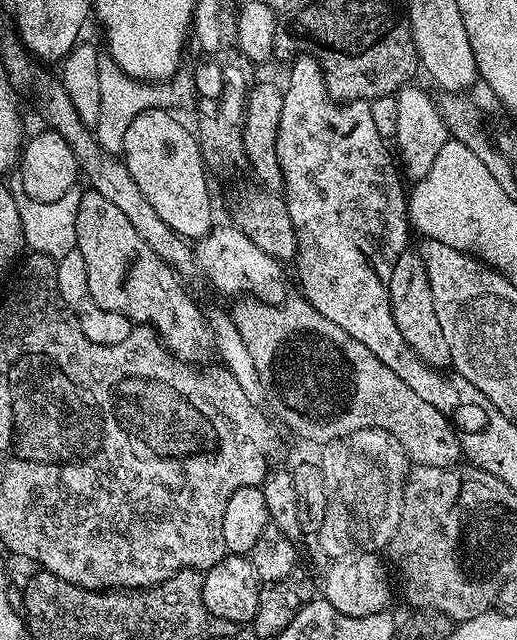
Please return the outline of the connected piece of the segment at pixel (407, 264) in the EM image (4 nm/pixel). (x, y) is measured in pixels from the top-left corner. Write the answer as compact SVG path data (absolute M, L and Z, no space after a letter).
M414 249L404 250L395 262L393 276L389 280L389 300L393 320L397 320L397 328L401 328L409 348L413 348L421 361L433 368L450 367L449 340L445 340L445 332L441 332L441 323L437 321L437 308L433 308L433 288L429 288L425 264Z

